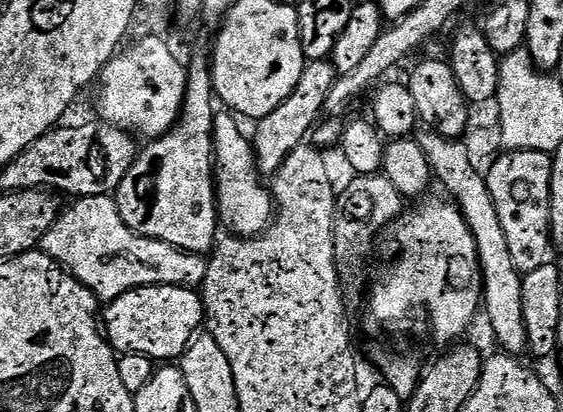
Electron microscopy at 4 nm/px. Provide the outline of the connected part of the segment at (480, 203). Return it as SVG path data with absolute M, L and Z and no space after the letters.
M431 131L422 133L419 134L418 140L422 151L426 151L426 159L430 163L435 180L439 184L441 181L445 191L452 195L450 197L458 204L473 233L483 276L482 309L484 313L488 312L492 333L500 344L497 346L502 347L503 352L509 355L520 355L520 352L529 348L526 319L522 311L522 274L514 267L514 259L510 259L510 247L506 243L502 223L498 220L494 199L490 199L487 180L474 171L463 140L443 137L442 134Z

